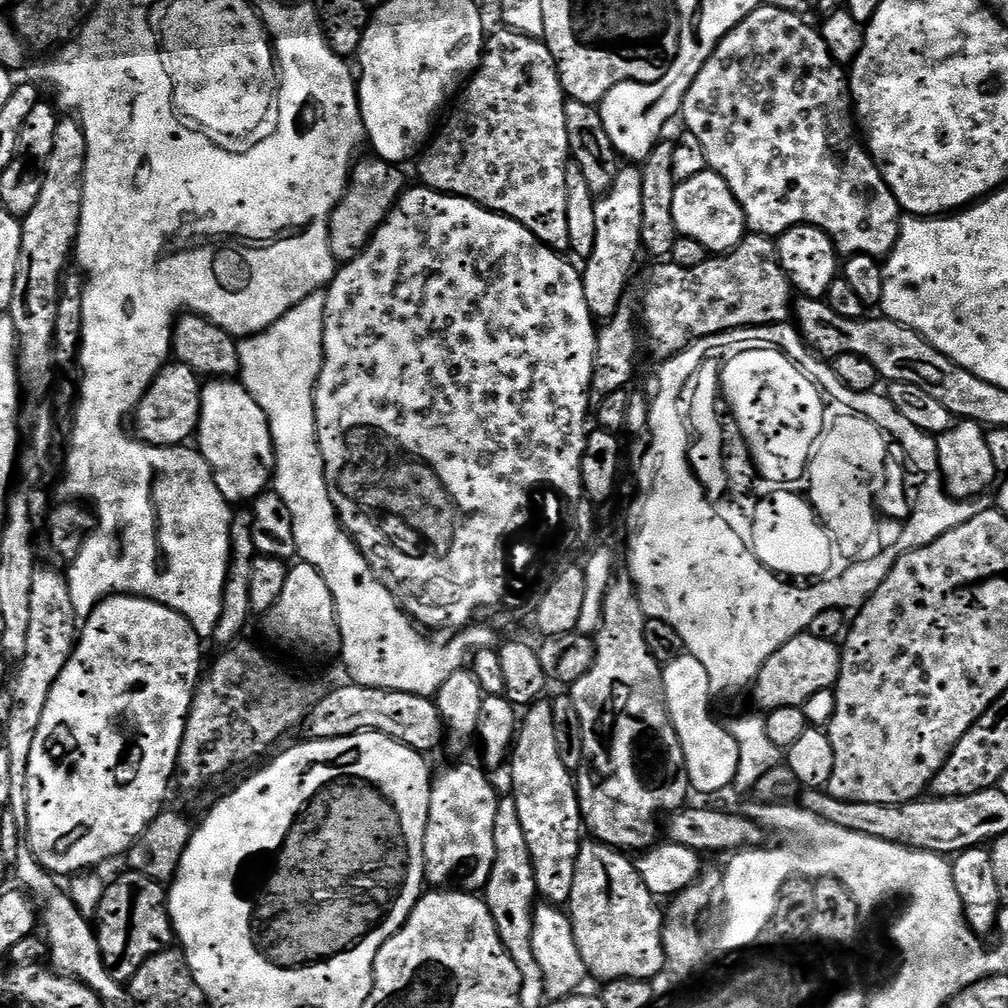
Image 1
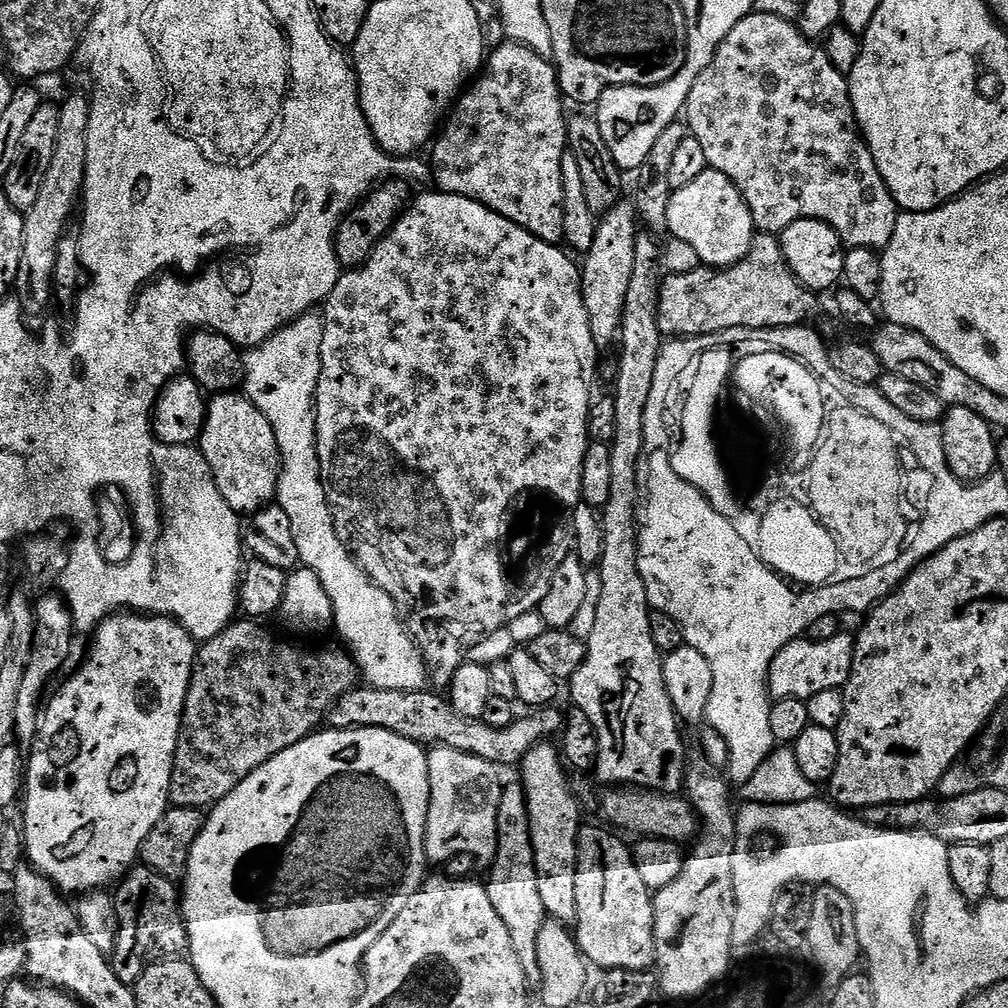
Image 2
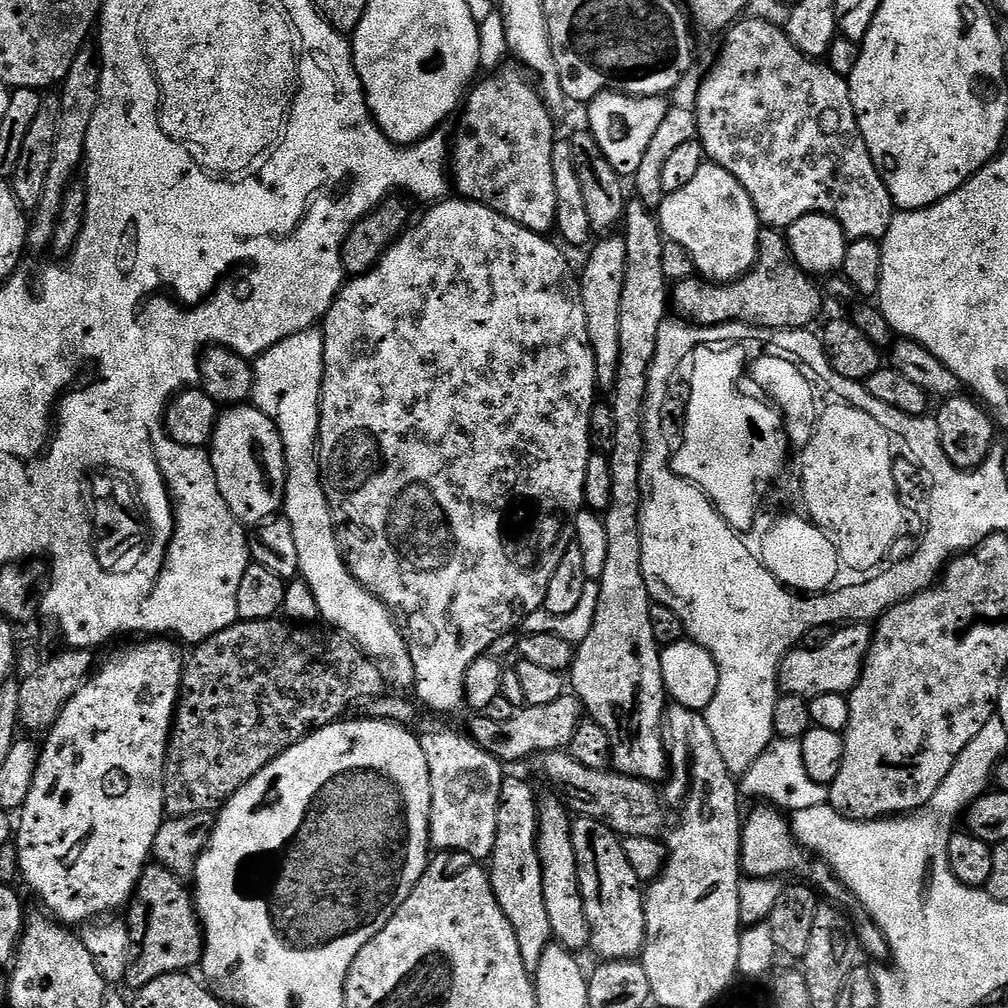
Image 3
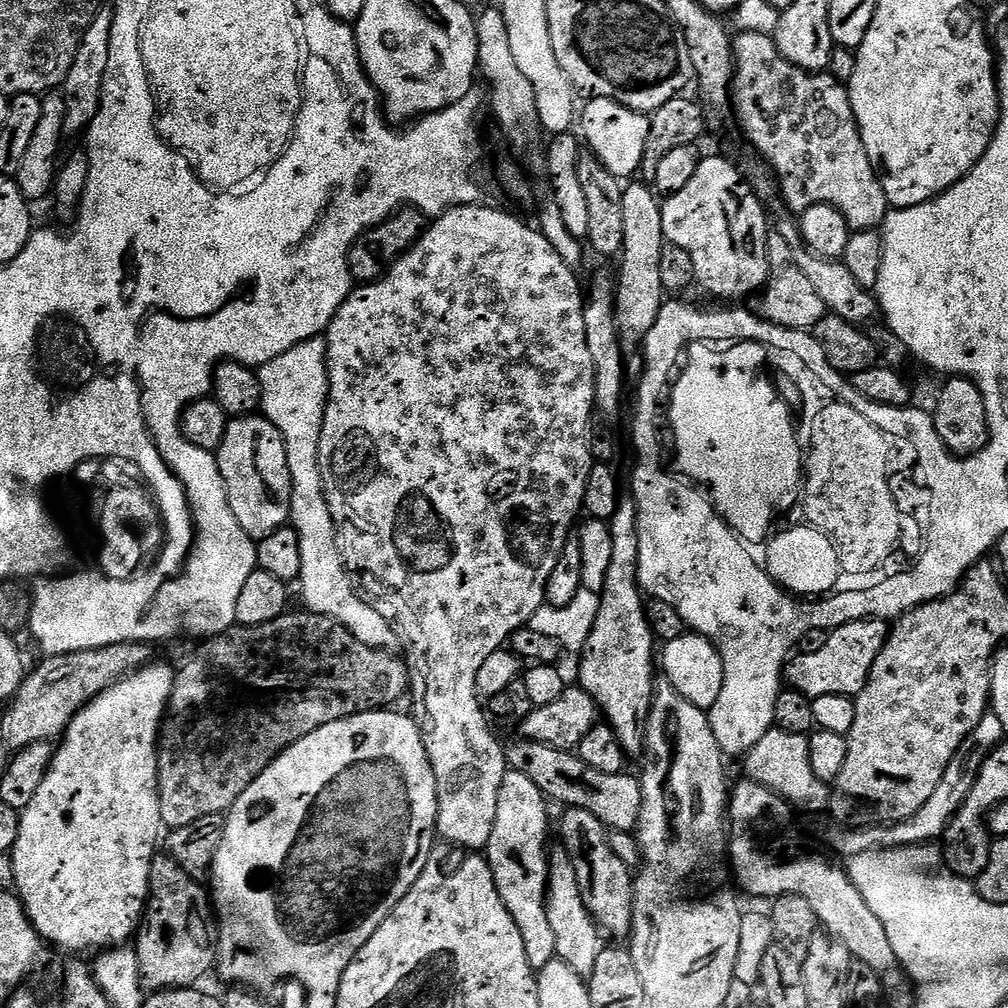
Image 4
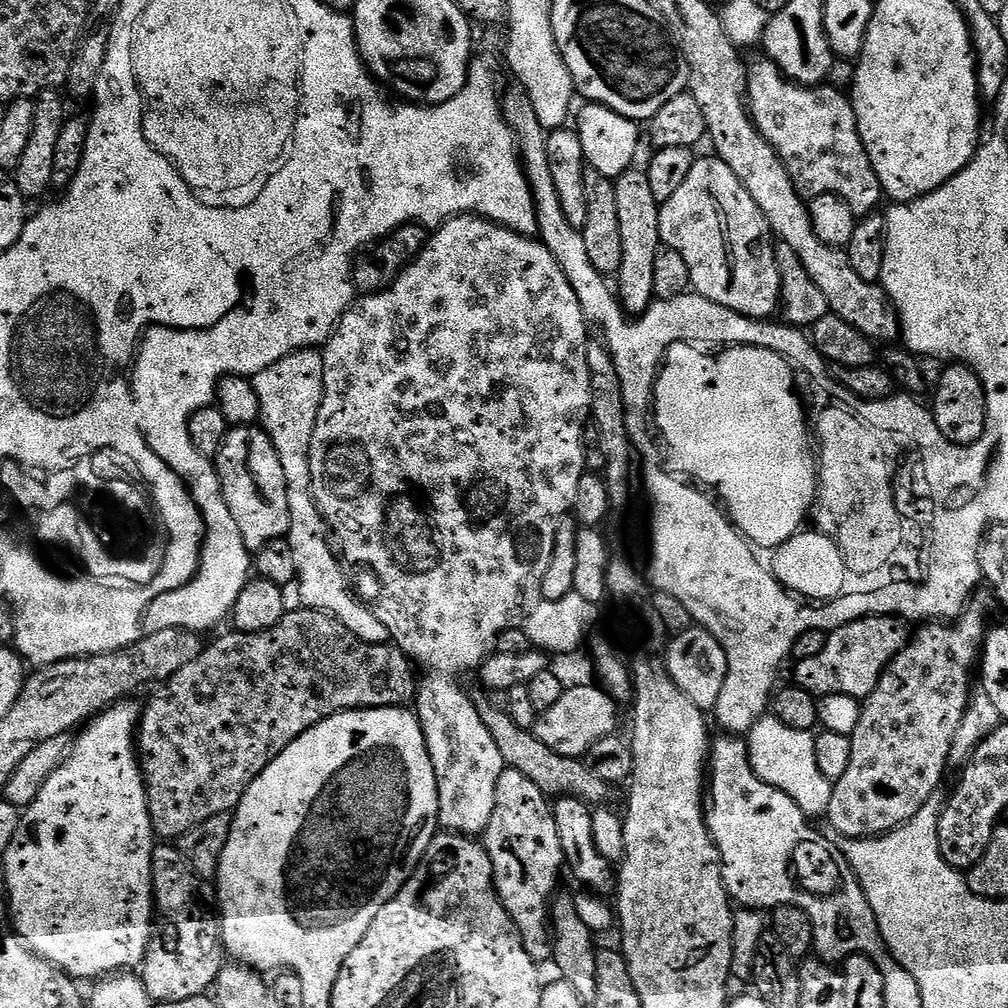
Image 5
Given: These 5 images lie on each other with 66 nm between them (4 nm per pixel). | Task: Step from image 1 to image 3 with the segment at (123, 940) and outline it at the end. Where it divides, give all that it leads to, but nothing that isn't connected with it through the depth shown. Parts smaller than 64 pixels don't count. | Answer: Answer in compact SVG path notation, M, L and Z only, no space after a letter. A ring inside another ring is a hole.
M152 862L144 869L126 908L129 960L123 983L132 990L144 988L154 978L171 972L188 972L204 959L204 929L189 885L166 866Z

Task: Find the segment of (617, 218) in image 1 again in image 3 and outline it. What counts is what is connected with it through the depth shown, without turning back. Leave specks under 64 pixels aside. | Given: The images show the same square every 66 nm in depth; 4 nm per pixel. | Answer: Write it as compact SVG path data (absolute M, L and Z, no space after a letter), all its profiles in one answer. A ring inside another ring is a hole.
M612 234L597 239L595 244L596 249L589 254L588 265L578 279L582 310L586 310L586 334L590 334L590 346L594 350L596 383L601 389L611 390L616 386L618 374L618 309L622 303L622 282L626 282L626 242L623 235Z

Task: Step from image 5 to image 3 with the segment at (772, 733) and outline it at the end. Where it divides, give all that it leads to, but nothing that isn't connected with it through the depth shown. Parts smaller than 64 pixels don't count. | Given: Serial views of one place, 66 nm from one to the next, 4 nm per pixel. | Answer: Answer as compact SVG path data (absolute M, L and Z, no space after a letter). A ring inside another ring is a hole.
M773 739L772 744L766 746L762 754L758 754L754 766L750 766L750 770L746 770L743 776L739 777L738 787L741 797L748 799L749 796L750 799L756 800L752 802L763 802L788 814L828 803L828 788L814 782L814 778L806 774L799 740Z

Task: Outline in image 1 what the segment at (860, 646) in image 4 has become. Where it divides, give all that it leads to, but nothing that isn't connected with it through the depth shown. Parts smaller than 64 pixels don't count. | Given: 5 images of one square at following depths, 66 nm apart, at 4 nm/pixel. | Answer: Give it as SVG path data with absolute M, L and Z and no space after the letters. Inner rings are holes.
M807 634L790 638L782 650L774 650L762 666L750 695L756 699L761 713L767 714L778 710L778 706L803 708L808 699L818 691L835 689L840 673L841 645L834 640L814 638Z

